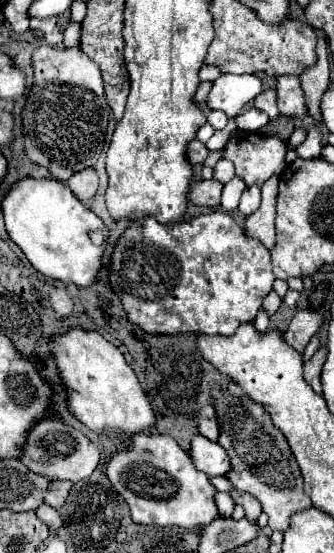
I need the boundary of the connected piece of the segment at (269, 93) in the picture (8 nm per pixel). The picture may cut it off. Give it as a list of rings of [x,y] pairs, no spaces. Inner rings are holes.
[[[275,87],[263,91],[261,95],[257,95],[254,99],[254,106],[262,111],[267,111],[269,117],[279,117],[279,109],[277,109],[277,93]]]

